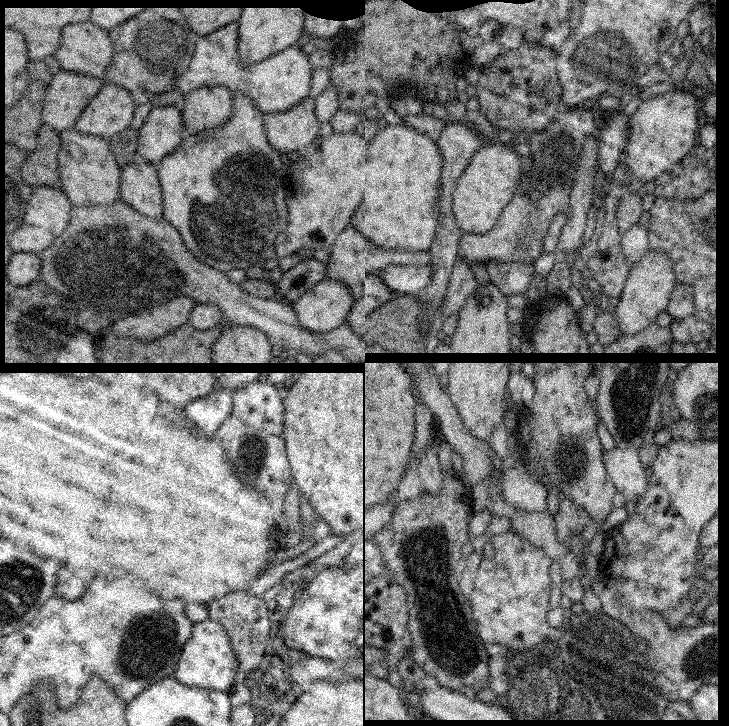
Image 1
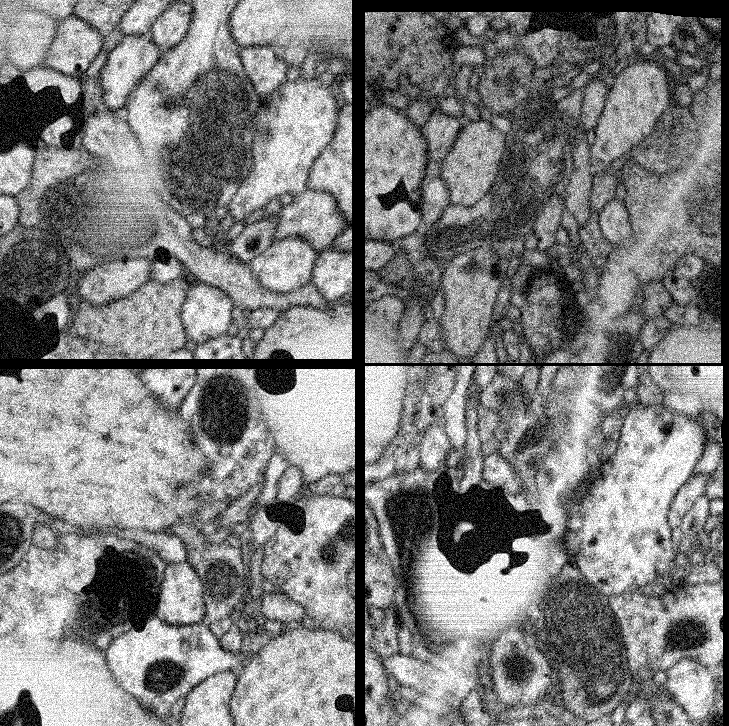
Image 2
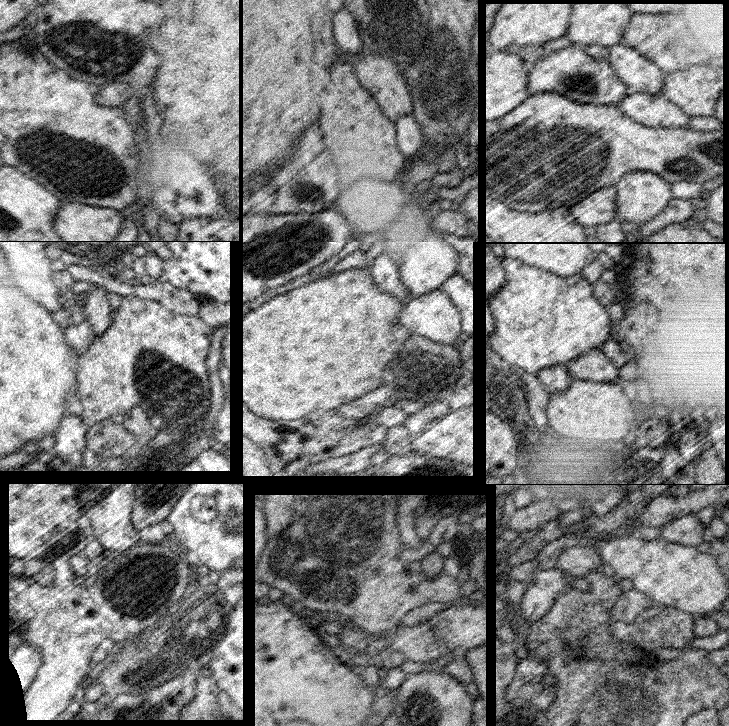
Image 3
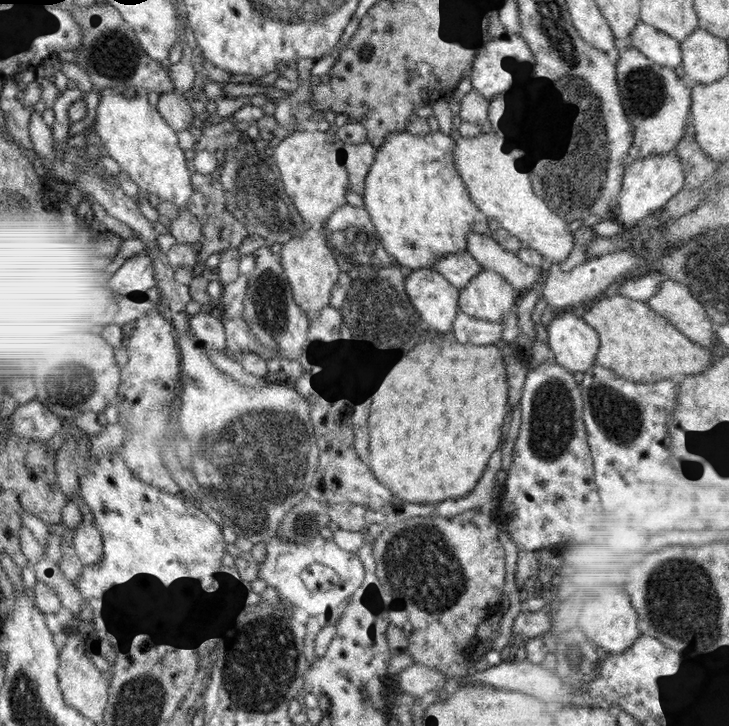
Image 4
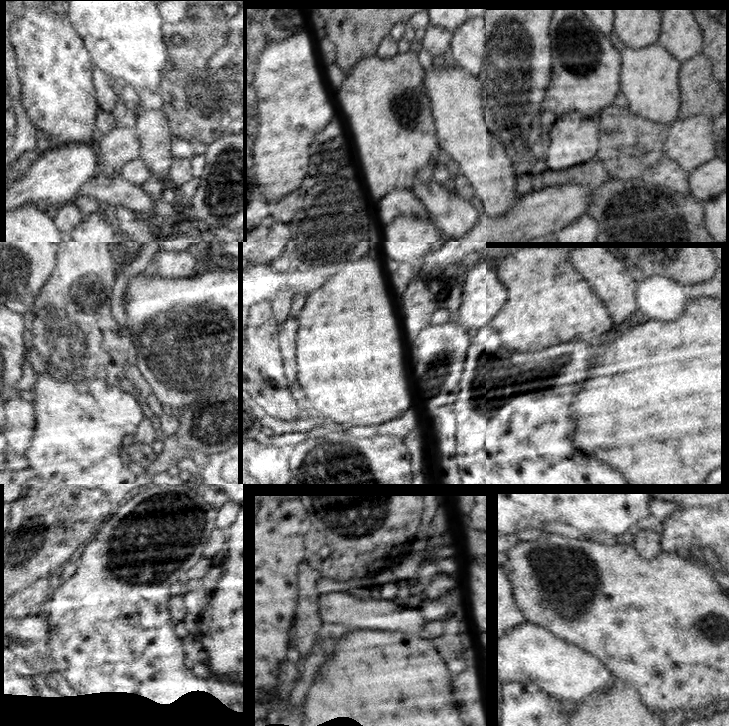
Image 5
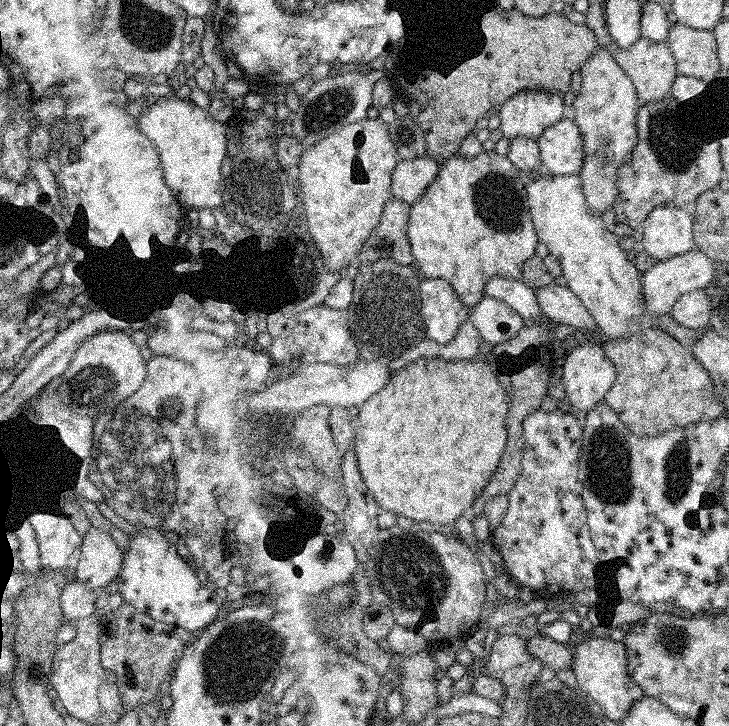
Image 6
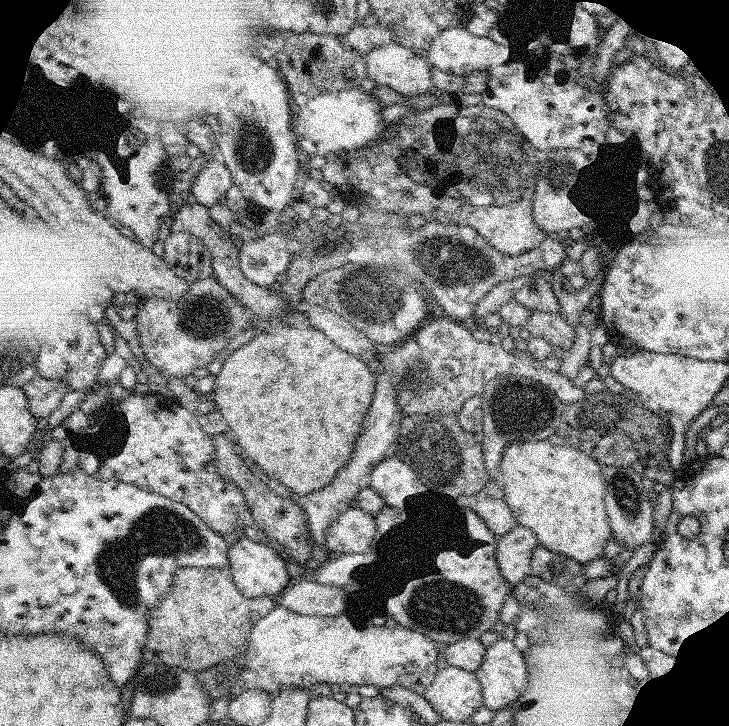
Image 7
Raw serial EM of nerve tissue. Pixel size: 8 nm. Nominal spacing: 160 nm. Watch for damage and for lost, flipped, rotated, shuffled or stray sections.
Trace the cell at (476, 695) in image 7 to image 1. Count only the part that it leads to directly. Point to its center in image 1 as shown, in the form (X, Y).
(287, 131)

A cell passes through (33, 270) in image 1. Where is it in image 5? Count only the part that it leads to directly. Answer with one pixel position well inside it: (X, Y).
(708, 181)

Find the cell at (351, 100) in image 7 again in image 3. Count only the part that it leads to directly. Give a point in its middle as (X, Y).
(276, 666)

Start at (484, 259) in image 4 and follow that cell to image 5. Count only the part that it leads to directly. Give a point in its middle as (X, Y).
(456, 217)

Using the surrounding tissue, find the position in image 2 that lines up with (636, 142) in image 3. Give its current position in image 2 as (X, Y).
(199, 25)

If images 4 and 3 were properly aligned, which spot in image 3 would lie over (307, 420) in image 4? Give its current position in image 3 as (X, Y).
(344, 465)

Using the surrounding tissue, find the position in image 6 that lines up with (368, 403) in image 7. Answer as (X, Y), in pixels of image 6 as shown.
(390, 389)

